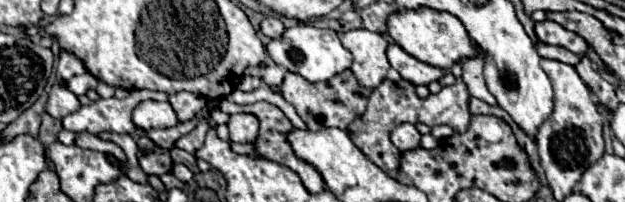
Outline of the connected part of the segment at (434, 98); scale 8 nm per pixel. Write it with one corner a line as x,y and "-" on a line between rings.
384,80
382,86
378,86
378,90
374,90
370,94
368,100
368,108
362,116
358,116
348,128
348,136
350,140
384,172
394,174
398,172
400,166
400,150
390,142
390,132
404,124
404,122
412,122
412,124
426,124
426,126
438,126
438,124
446,124
450,128
454,128
454,132
464,132
468,122
470,122
470,114
468,114
468,90
462,82
456,82
452,86
444,86
438,94
428,94
426,98
420,98
414,90
414,86
408,80

